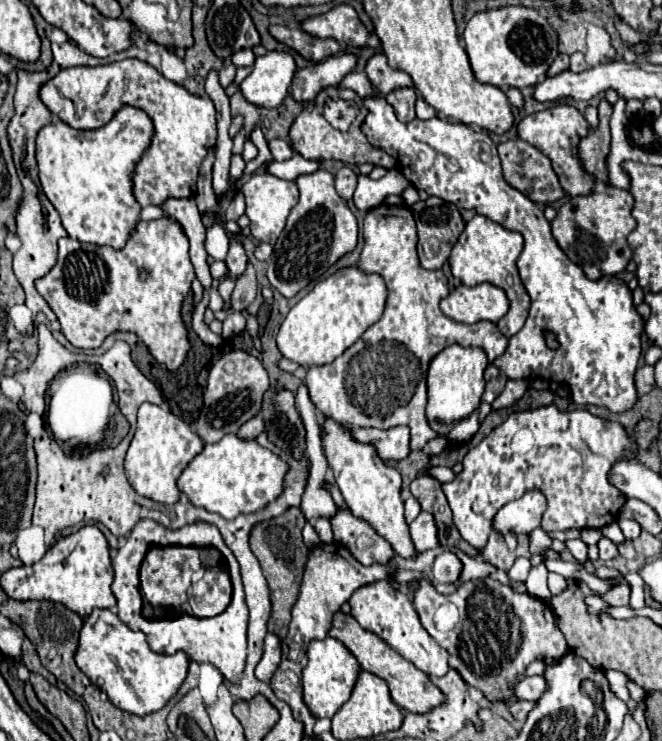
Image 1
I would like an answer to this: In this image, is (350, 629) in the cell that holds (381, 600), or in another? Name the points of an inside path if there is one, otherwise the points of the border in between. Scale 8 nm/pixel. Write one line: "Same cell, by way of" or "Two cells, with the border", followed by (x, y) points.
Two cells, with the border (350, 614), (364, 630), (379, 636), (388, 646), (396, 650), (400, 656), (412, 662), (422, 672)

